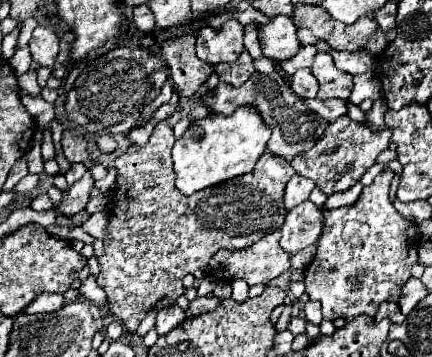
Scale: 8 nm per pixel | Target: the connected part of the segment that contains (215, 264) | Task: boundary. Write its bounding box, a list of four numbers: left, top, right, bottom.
[210,231,290,285]

